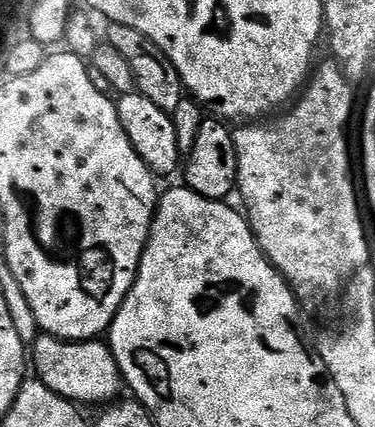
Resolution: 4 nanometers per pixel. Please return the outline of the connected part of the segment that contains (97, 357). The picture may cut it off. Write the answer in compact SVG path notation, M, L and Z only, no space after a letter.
M40 336L33 345L33 365L34 368L35 365L39 368L38 380L43 381L57 395L83 407L86 407L85 405L106 406L108 403L114 402L120 396L118 393L124 392L125 389L123 372L120 371L119 363L114 354L111 353L110 344L99 339L93 341L60 341L58 337Z

